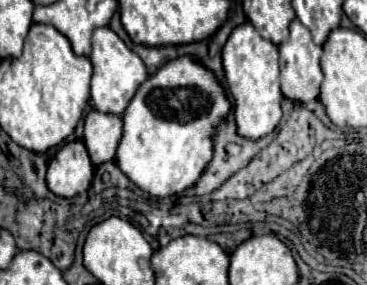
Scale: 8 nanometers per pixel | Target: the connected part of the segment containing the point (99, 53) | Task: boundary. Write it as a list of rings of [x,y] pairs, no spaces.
[[[97,28],[93,32],[93,52],[89,56],[93,64],[93,76],[91,76],[91,102],[99,112],[117,112],[119,116],[127,108],[129,100],[133,98],[135,90],[147,80],[147,68],[143,60],[127,48],[127,44],[109,28]]]

